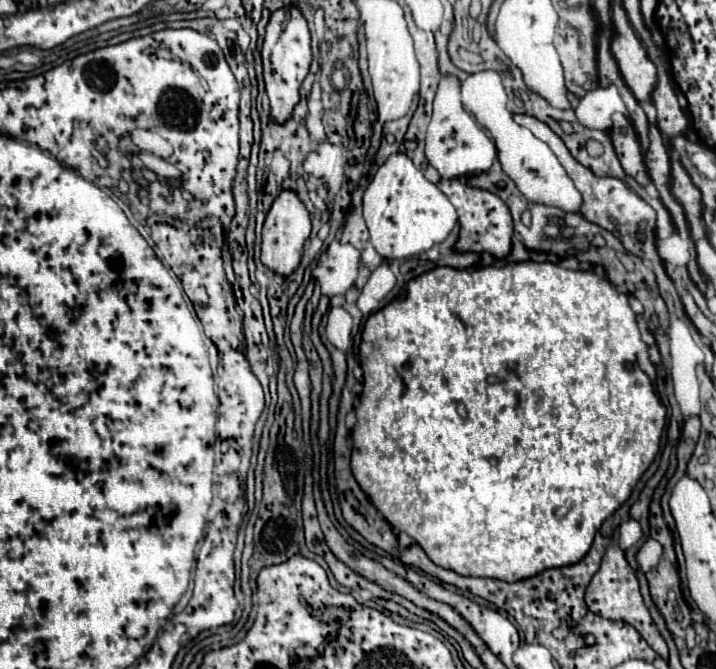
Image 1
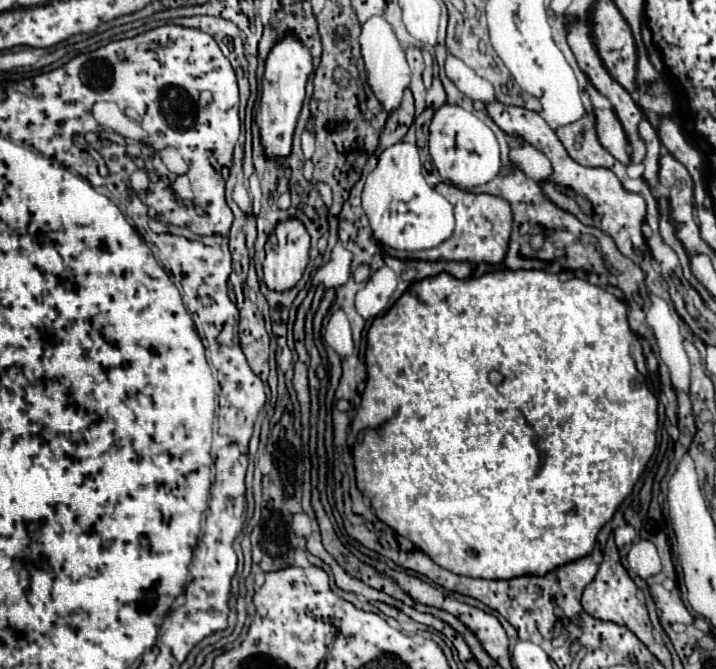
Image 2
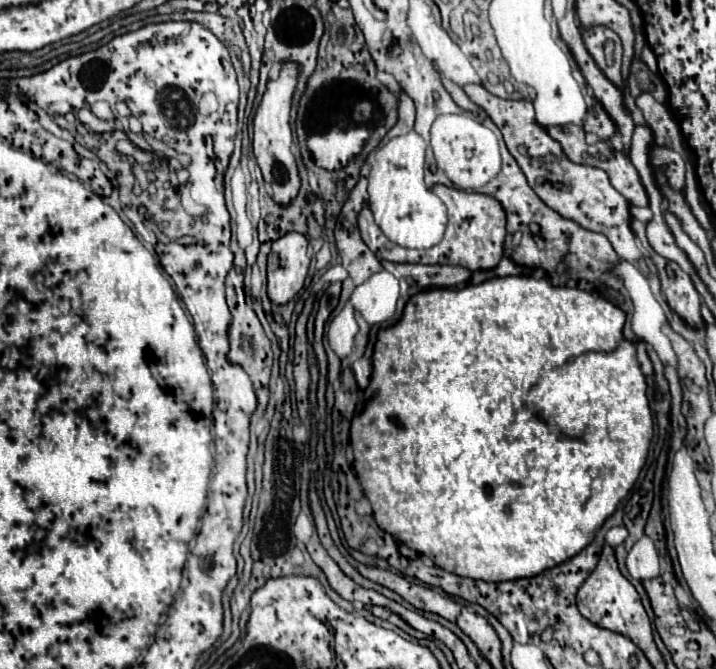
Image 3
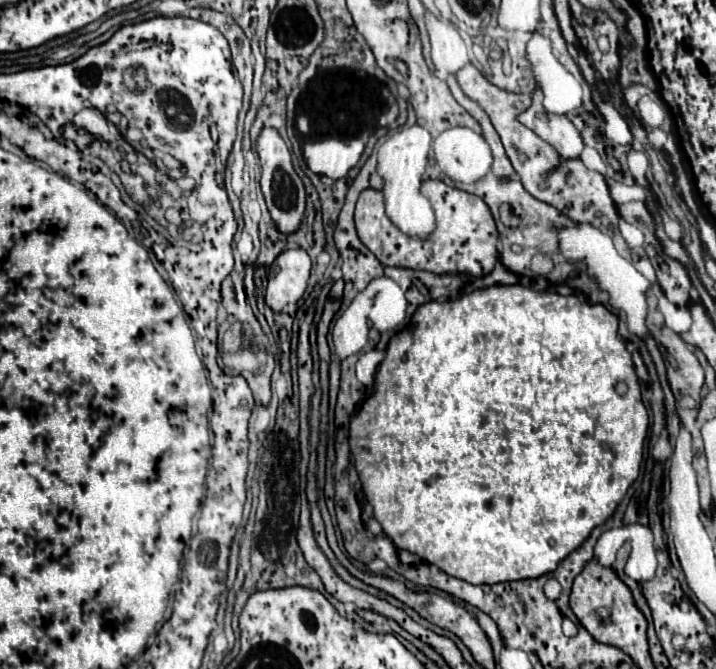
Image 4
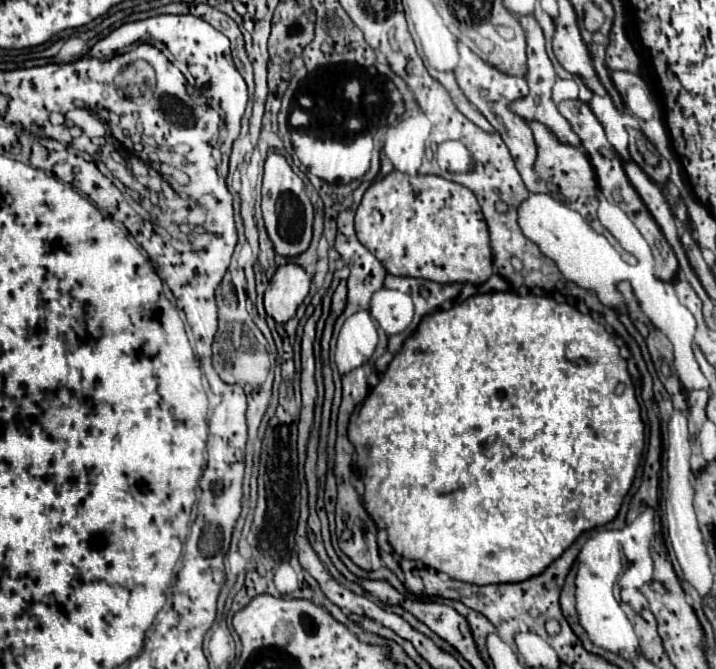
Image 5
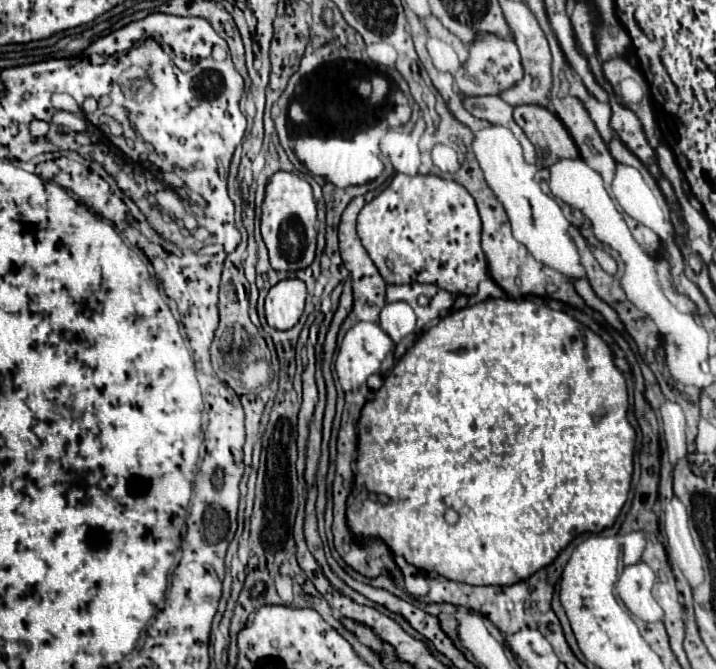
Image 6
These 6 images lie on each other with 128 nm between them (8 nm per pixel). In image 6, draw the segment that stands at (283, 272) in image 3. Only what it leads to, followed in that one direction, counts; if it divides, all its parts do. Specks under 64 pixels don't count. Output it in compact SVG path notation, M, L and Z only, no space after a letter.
M282 280L266 296L266 320L274 330L290 330L304 312L306 284L302 280Z

